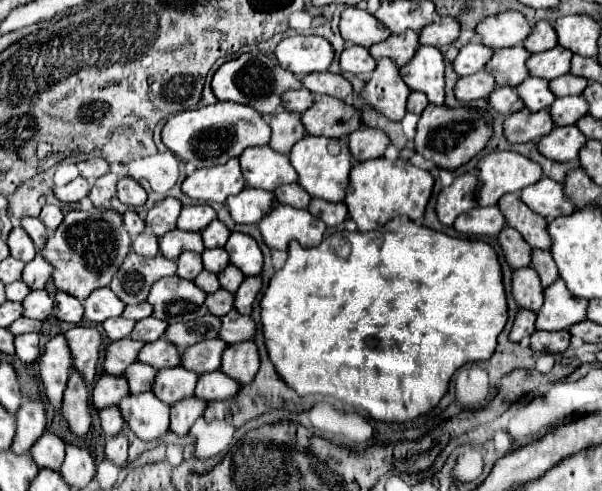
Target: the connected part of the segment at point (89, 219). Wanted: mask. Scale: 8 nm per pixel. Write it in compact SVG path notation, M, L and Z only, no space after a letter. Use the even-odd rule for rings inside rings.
M94 207L90 211L72 209L66 213L60 227L50 235L42 255L54 265L52 281L60 291L78 299L86 299L94 289L110 285L124 257L130 253L130 233L122 227L122 215L114 209Z

